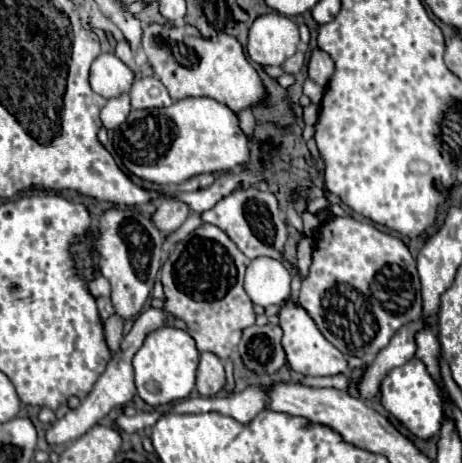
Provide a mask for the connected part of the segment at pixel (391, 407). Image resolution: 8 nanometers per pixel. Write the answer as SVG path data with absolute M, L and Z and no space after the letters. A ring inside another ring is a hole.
M413 358L407 364L393 368L387 374L387 378L381 384L381 402L417 438L431 438L439 434L441 420L443 420L443 408L441 408L443 402L433 378L429 376L427 368L419 364L419 360Z

